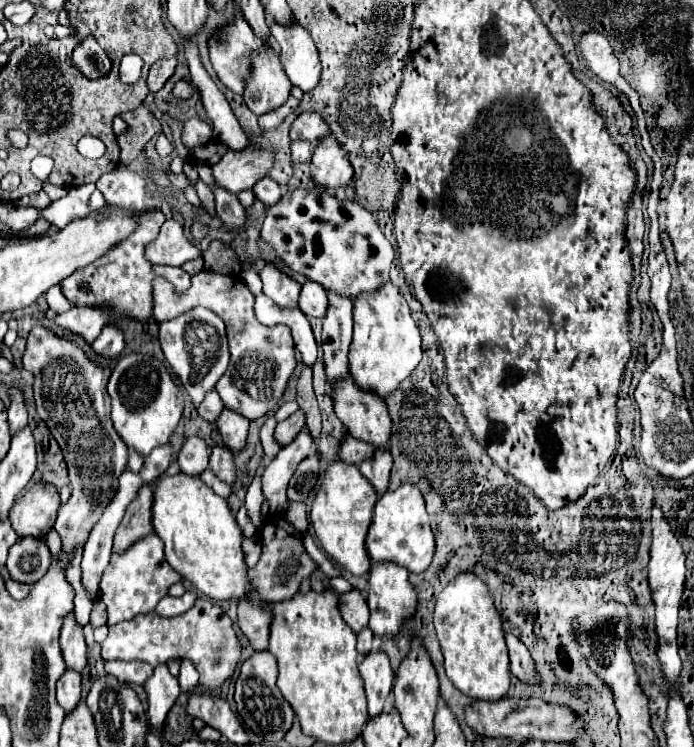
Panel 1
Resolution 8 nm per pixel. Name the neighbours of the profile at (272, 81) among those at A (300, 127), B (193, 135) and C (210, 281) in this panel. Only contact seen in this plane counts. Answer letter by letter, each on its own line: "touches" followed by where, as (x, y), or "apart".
A: apart
B: apart
C: apart

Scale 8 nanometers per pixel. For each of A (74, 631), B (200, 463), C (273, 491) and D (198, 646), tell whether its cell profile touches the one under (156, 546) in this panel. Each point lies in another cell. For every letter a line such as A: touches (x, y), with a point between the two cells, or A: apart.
A: apart
B: apart
C: apart
D: touches (133, 618)

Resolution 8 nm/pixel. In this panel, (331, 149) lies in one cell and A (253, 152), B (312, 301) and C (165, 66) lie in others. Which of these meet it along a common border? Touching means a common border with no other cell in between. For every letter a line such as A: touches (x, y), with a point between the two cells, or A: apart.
A: apart
B: apart
C: apart

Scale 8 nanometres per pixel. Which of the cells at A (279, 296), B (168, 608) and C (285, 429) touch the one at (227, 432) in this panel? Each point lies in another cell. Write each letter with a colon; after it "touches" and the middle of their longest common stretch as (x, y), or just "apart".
A: apart
B: apart
C: apart

